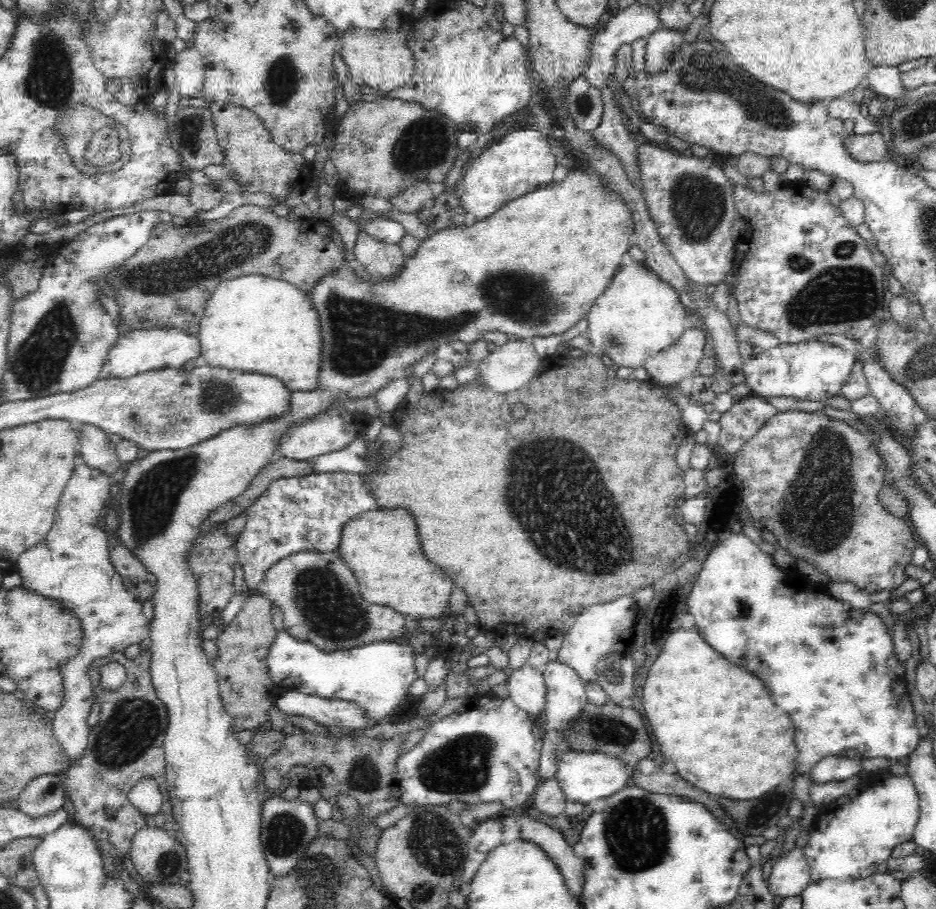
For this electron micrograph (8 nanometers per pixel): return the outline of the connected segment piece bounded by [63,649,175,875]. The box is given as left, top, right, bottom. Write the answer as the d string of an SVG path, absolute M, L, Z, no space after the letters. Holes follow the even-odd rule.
M142 650L134 659L128 659L123 652L96 657L85 668L96 702L100 704L99 722L90 728L88 744L78 760L67 763L63 774L68 796L74 806L74 822L90 832L105 861L105 870L113 875L117 862L128 854L136 831L143 826L159 826L174 836L172 805L165 777L166 760L164 740L168 729L167 706L156 694L150 674L151 652ZM110 661L120 661L126 667L128 678L116 692L106 692L100 686L97 668ZM144 778L156 780L163 797L160 812L142 814L128 801L128 794Z

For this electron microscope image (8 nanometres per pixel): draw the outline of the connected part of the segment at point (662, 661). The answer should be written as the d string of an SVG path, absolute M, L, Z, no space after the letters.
M696 625L690 629L678 628L667 636L663 649L647 674L643 687L646 720L650 722L652 734L662 748L662 756L676 764L678 774L686 782L708 794L752 800L760 798L786 778L786 774L780 772L786 758L776 752L792 752L792 756L798 756L794 744L794 726L788 714L772 702L760 678L752 676L740 666L730 664L710 644L706 644Z

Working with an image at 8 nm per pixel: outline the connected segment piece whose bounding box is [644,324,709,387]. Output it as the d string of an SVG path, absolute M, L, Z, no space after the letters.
M700 324L684 329L676 342L645 360L644 369L648 379L668 387L697 374L708 341L708 335Z

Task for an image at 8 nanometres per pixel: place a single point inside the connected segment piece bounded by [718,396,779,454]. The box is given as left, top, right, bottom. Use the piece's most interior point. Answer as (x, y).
(749, 414)

